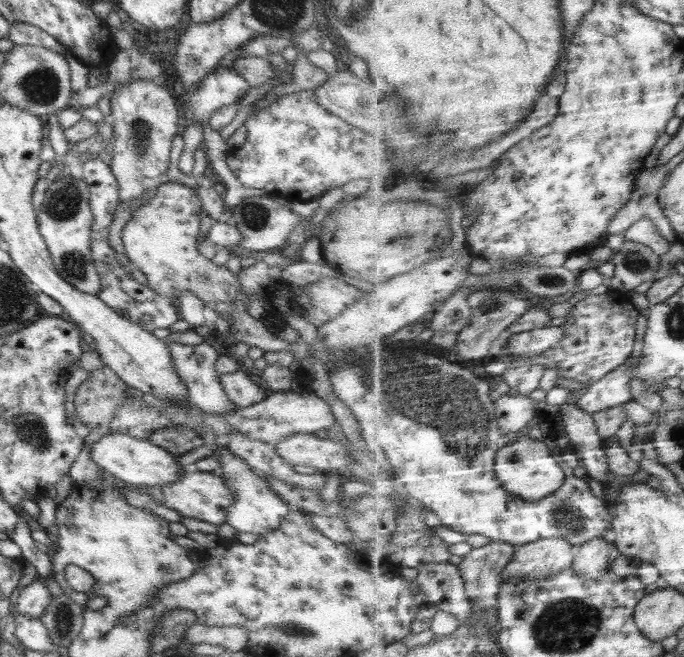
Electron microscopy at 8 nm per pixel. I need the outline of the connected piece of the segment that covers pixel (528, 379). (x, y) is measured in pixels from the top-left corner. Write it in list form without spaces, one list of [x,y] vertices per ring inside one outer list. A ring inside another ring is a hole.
[[[524,357],[508,359],[510,366],[506,370],[504,381],[508,383],[513,392],[529,395],[540,389],[548,368],[543,363],[526,363],[522,359]]]

